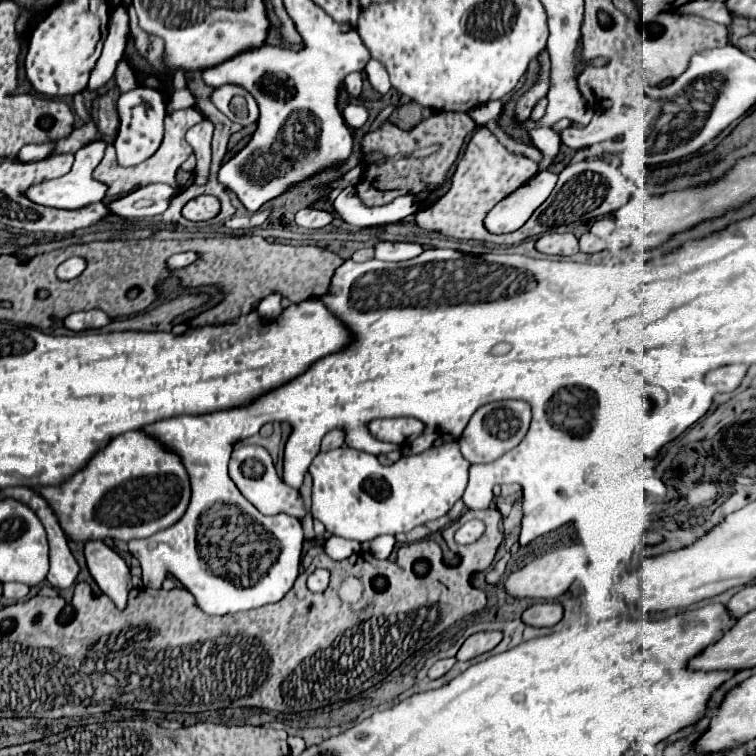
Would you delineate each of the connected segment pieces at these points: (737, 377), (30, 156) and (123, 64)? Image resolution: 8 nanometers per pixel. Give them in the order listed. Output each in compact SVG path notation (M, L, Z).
M727 364L723 368L715 368L705 374L705 382L713 384L719 392L733 392L743 376L747 374L747 364Z
M53 142L49 144L29 144L29 146L23 146L17 154L19 162L39 162L39 160L45 160L49 158L53 152Z
M125 56L119 60L119 64L117 64L117 68L115 68L115 82L117 82L117 86L119 86L121 92L127 92L127 90L133 90L133 88L139 86L139 82L137 82L137 78L135 78L135 72L133 72L131 66L127 64Z

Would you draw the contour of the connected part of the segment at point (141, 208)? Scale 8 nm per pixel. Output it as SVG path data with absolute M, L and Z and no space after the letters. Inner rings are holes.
M147 184L143 188L133 190L131 194L117 198L109 204L111 212L121 218L145 218L163 214L169 208L171 194L173 198L183 192L183 186L171 190L169 184Z

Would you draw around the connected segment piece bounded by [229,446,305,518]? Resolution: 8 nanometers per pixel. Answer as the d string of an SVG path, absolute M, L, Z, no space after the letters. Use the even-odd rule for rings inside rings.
M239 446L233 450L231 460L229 460L229 476L235 482L235 486L239 488L239 492L263 514L271 516L271 514L279 514L285 512L289 516L301 518L305 514L303 510L303 500L301 494L293 488L289 488L281 476L275 472L273 460L269 456L269 452L263 446Z

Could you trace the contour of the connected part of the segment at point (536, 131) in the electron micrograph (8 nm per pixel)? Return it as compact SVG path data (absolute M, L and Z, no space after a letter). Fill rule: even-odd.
M533 128L527 132L531 144L541 152L541 160L539 160L539 170L545 170L553 158L557 156L557 150L561 146L561 140L555 132L551 132L549 128Z

